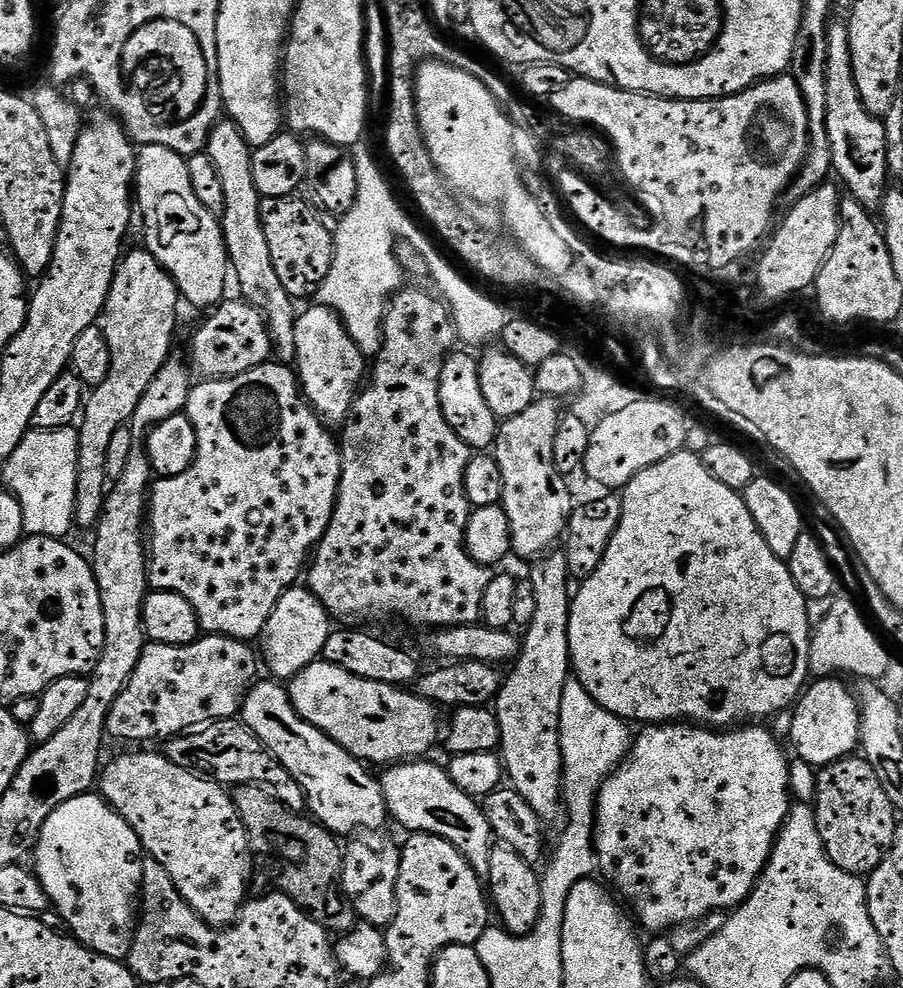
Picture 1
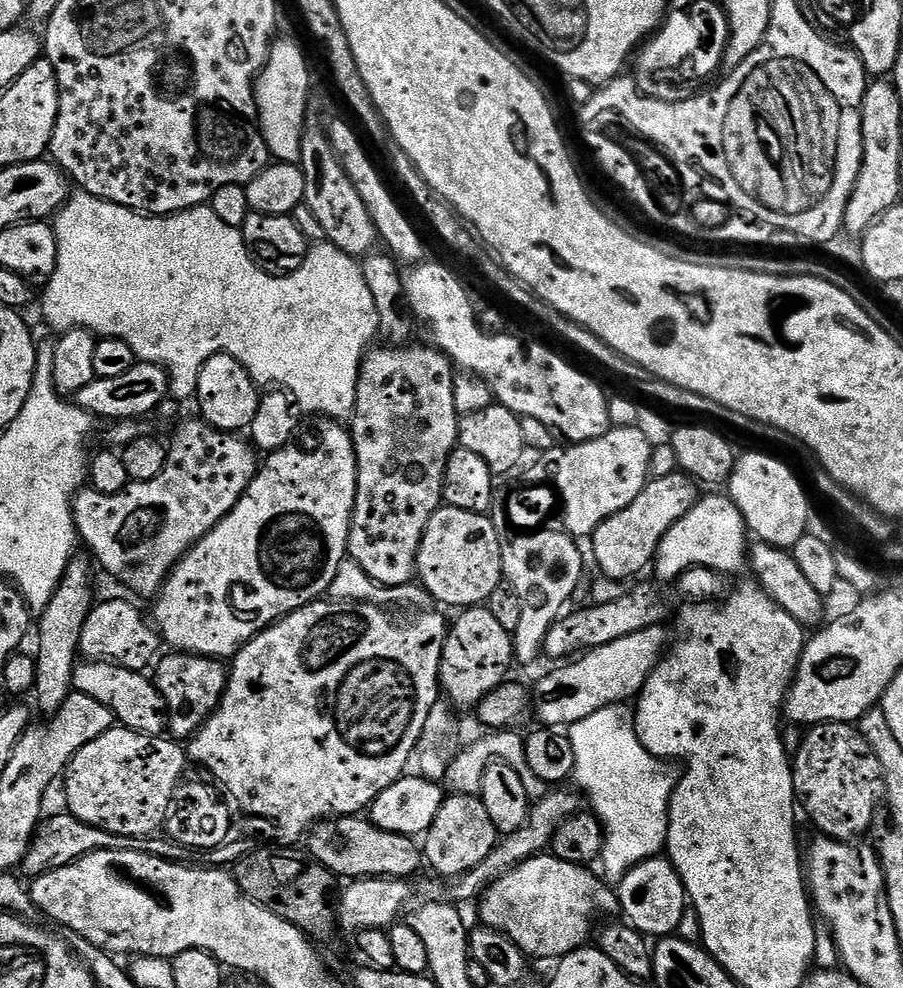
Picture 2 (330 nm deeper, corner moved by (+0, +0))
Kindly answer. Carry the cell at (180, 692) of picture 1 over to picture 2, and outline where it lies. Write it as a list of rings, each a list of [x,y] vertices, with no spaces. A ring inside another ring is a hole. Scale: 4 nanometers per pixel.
[[[173,651],[159,657],[155,665],[154,683],[162,694],[168,711],[167,731],[177,741],[184,742],[194,737],[219,705],[227,686],[229,669],[225,661],[211,656],[194,656],[190,652]]]

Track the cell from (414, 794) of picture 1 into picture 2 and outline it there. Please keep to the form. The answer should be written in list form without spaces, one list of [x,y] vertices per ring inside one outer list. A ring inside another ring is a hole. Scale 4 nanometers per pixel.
[[[541,854],[524,860],[493,880],[479,897],[478,905],[480,904],[480,916],[484,919],[481,920],[483,927],[493,928],[503,936],[508,936],[510,942],[514,942],[514,946],[522,949],[524,955],[529,958],[537,956],[540,960],[555,961],[557,958],[568,956],[577,948],[583,948],[589,943],[599,916],[612,918],[615,917],[612,915],[620,912],[619,895],[613,889],[611,892],[607,888],[609,885],[599,875],[596,877],[592,871],[591,867],[562,862],[562,858],[551,854]]]

